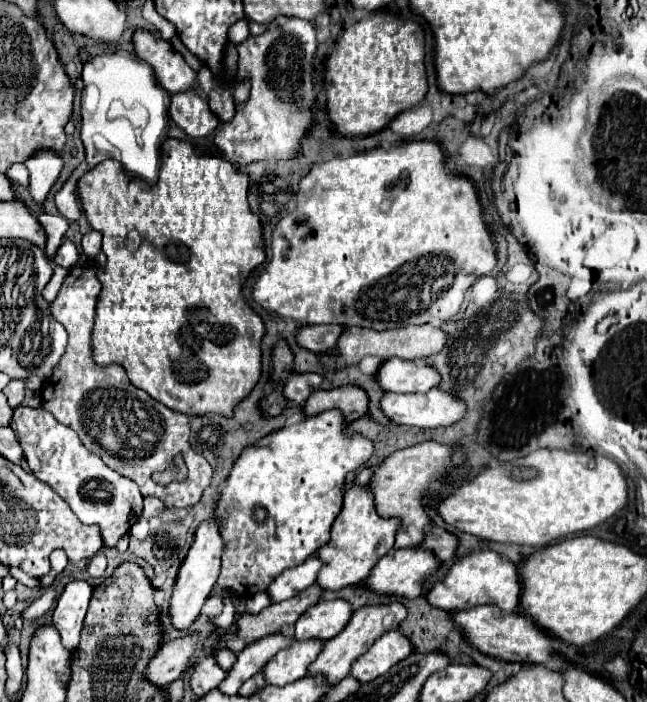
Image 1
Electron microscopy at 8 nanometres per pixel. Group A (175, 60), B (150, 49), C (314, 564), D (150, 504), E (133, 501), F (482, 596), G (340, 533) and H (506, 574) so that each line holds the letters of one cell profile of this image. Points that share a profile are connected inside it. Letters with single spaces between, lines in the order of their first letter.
A B
C
D
E
F H
G

